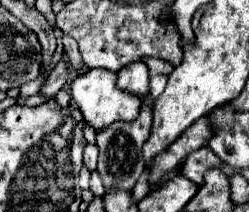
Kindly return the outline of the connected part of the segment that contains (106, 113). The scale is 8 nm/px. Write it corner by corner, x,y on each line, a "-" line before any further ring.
93,68
85,76
77,76
71,84
69,94
71,94
73,102
77,104
77,108
83,112
87,126
91,126
95,132
101,132
101,130
109,128
117,120
131,122
131,120
137,118
137,114
141,110
141,100
137,100
137,96
129,96
129,92
121,92
115,86
115,78
117,78
115,72

